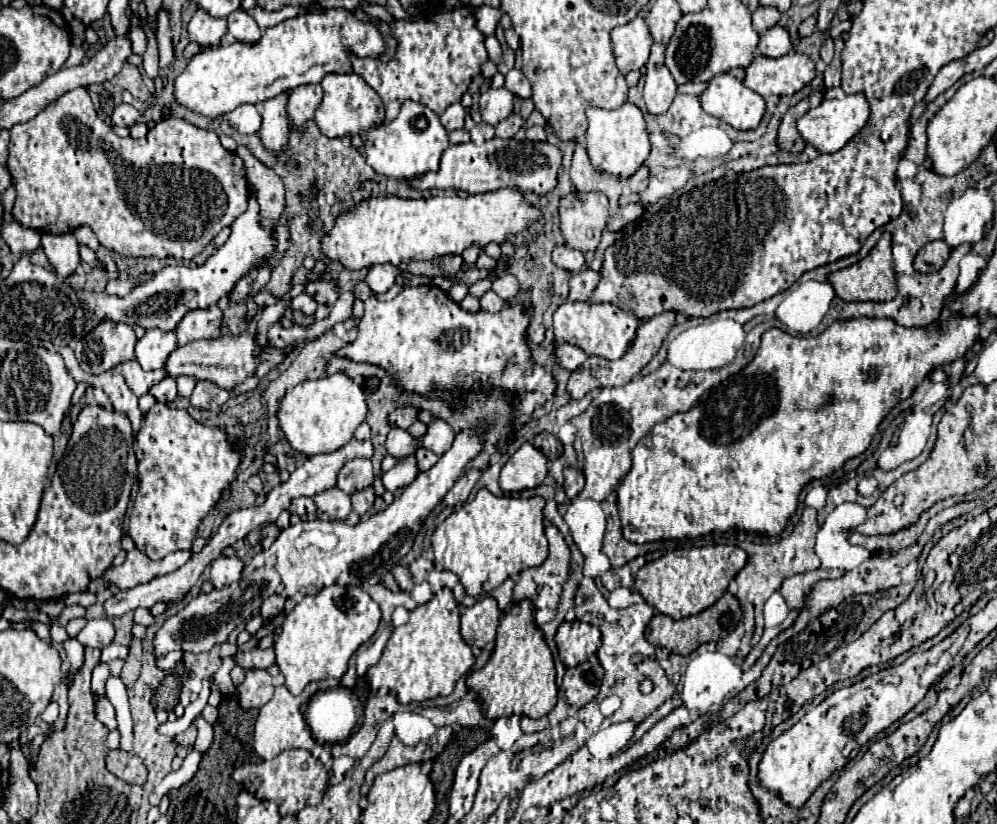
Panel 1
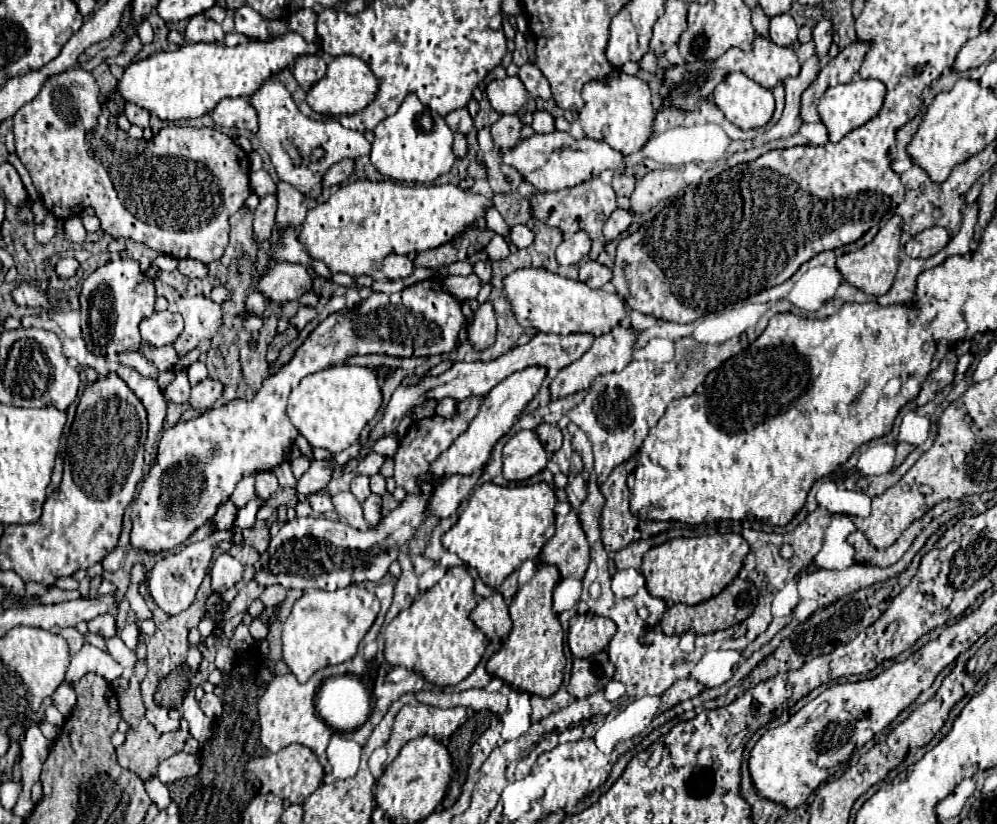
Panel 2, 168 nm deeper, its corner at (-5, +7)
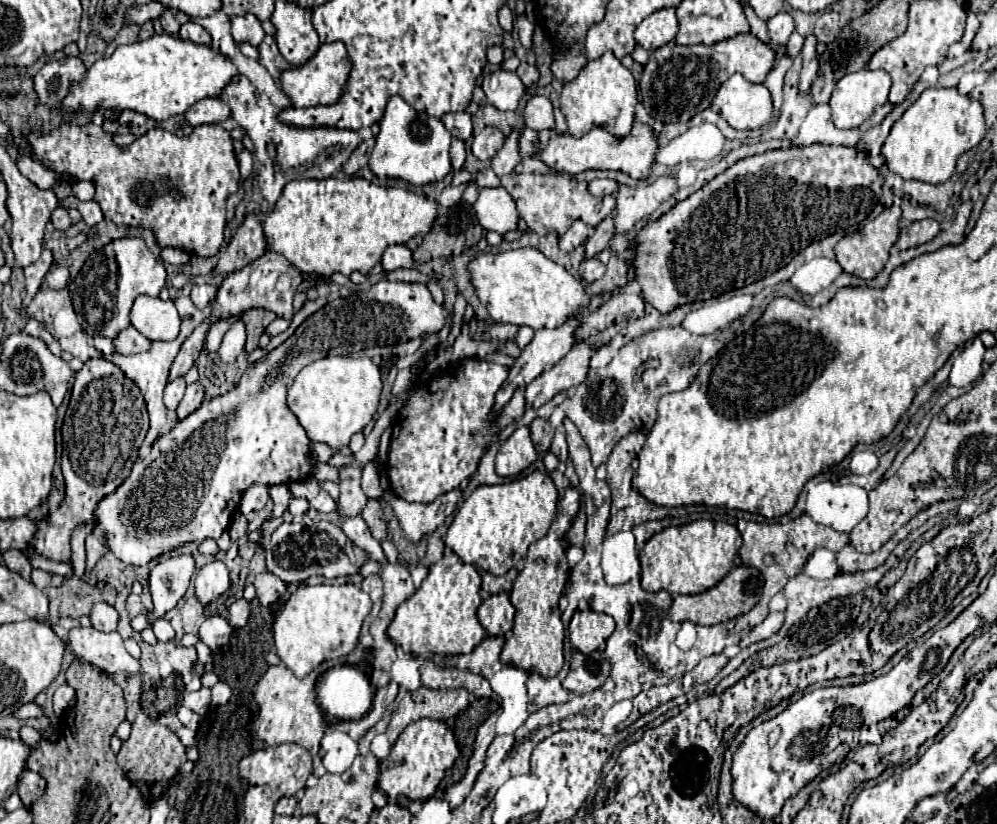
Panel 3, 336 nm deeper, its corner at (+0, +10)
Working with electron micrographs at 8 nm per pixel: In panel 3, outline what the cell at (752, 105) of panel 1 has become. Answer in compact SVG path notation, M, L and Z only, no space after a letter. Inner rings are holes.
M742 74L730 76L718 90L714 104L734 130L756 130L772 118L772 98L764 84L752 84Z

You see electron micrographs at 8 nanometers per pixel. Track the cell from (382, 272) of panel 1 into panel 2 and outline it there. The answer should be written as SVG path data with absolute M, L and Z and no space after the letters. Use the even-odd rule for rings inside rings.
M387 255L383 259L383 267L381 267L381 273L385 275L387 281L397 281L397 279L405 279L413 273L413 263L409 257L403 257L403 255Z

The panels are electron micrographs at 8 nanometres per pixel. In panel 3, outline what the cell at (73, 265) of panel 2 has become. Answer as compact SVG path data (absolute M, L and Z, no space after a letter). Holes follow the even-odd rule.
M54 268L52 272L48 272L44 276L44 282L54 290L62 290L62 288L68 286L68 278L70 278L68 268Z

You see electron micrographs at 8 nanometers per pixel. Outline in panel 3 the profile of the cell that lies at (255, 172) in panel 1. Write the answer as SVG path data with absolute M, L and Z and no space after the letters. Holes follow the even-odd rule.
M250 214L246 216L244 224L232 236L230 244L226 246L224 256L220 258L216 272L234 272L242 270L244 266L252 264L256 258L266 254L266 238L262 236L262 222Z

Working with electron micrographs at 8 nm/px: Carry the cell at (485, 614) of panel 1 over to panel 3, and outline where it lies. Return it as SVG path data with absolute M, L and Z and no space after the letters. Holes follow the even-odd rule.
M500 592L482 602L482 606L478 608L478 618L490 636L504 636L512 630L514 612L516 610L510 602L510 596L506 592Z

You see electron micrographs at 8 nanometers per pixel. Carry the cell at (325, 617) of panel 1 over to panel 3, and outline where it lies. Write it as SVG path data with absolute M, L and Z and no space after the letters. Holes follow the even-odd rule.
M316 584L296 588L274 620L274 646L278 658L294 672L294 676L302 678L328 656L340 658L350 654L358 644L360 626L370 608L370 596L354 584Z

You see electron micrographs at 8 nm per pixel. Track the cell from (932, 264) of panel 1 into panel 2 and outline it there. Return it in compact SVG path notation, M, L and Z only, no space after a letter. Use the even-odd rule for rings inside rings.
M931 227L927 231L921 231L915 235L907 245L905 251L909 257L921 257L927 259L935 253L939 253L949 243L949 233L943 227Z

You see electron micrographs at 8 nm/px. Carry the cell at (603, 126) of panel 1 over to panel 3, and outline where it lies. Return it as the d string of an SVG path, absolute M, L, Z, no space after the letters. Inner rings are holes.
M606 52L602 58L588 62L572 82L564 84L560 94L560 110L566 118L568 134L578 138L590 132L594 126L604 126L614 136L628 136L634 122L636 96L638 92L634 76L612 52Z

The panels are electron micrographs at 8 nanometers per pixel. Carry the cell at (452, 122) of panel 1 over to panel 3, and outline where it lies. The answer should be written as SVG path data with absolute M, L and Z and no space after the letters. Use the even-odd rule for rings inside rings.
M448 112L446 116L442 116L442 122L454 138L460 138L466 142L472 136L470 114L466 114L466 112Z

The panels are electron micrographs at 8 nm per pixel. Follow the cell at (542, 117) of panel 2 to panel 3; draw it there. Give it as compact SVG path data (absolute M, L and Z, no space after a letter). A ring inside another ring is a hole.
M534 94L526 108L524 108L524 122L532 130L544 130L554 128L554 116L552 116L552 102L546 96Z

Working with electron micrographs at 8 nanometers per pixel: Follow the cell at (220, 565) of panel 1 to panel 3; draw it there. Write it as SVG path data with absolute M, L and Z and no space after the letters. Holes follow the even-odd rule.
M214 560L198 570L194 582L194 596L202 606L206 606L218 596L222 596L228 590L228 586L230 586L230 570L222 562Z

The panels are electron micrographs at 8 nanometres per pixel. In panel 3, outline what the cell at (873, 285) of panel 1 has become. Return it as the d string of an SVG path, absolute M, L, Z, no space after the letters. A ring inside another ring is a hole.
M890 206L886 208L884 212L880 212L874 220L866 222L860 230L856 230L854 234L848 234L844 236L834 252L836 252L836 260L840 262L842 270L848 272L848 274L854 274L858 278L864 278L864 280L870 280L874 278L886 264L888 260L888 250L890 246L898 240L898 222L902 218L901 209L898 206Z

